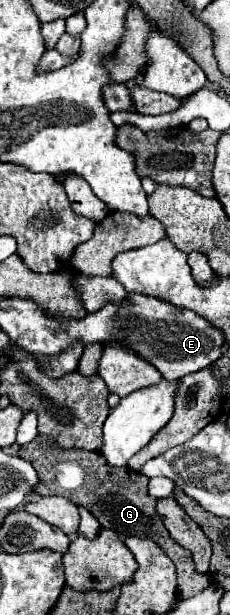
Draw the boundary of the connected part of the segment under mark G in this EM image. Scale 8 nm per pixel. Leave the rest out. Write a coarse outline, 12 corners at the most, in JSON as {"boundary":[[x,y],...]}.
{"boundary":[[48,435],[18,449],[38,495],[86,507],[118,535],[152,537],[178,595],[210,585],[166,533],[146,475],[66,451]]}

